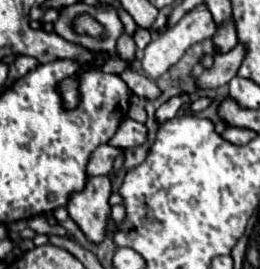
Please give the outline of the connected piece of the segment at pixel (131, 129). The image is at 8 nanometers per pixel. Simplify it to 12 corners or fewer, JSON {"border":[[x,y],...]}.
{"border":[[129,119],[119,123],[107,143],[137,147],[147,137],[145,125]]}

